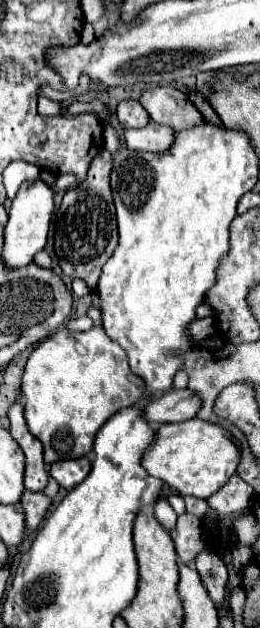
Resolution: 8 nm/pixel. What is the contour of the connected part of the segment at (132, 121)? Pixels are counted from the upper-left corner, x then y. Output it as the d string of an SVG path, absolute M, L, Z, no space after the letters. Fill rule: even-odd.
M121 101L117 105L117 119L123 127L143 127L149 123L147 111L141 107L139 101Z

